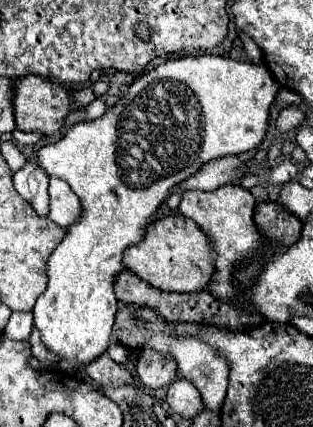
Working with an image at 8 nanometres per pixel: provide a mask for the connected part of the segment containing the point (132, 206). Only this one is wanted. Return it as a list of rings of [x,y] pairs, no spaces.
[[[218,55],[178,57],[136,77],[118,103],[100,119],[76,123],[58,143],[40,147],[38,165],[48,175],[64,179],[82,203],[78,221],[66,227],[62,243],[46,261],[48,285],[34,305],[34,327],[40,331],[44,345],[62,357],[60,367],[64,371],[74,371],[76,365],[86,365],[108,349],[118,311],[114,283],[126,269],[122,261],[124,251],[144,239],[146,227],[152,221],[150,217],[178,183],[192,177],[212,159],[240,155],[262,143],[268,129],[270,105],[278,89],[280,85],[264,65]]]

